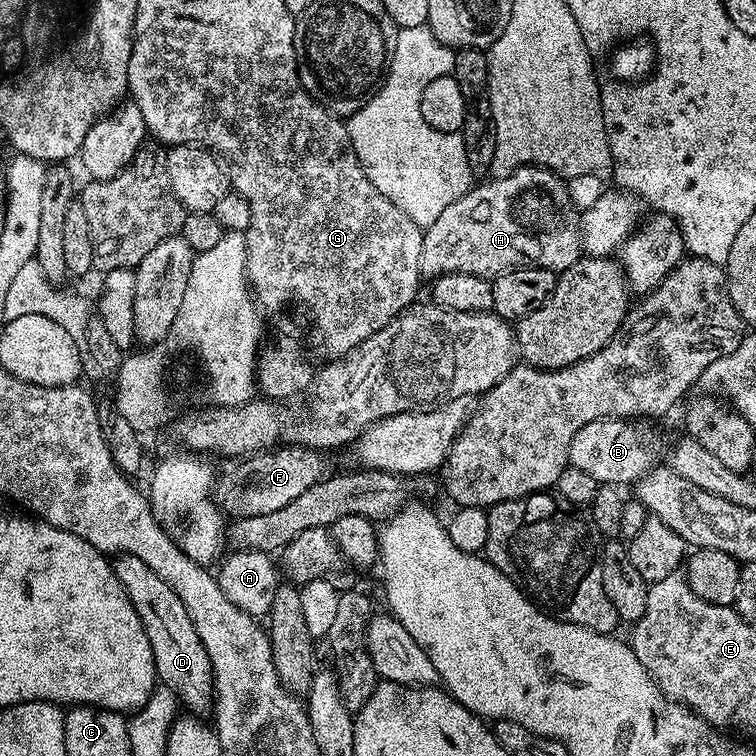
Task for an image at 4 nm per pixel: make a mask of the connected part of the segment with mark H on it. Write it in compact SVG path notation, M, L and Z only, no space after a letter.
M529 166L527 168L514 170L508 176L488 178L485 184L479 184L480 183L477 183L475 186L469 188L465 196L458 198L458 202L450 202L450 206L446 206L446 210L442 210L442 215L439 216L429 228L424 229L422 258L418 258L421 277L435 278L445 276L446 274L474 274L475 276L495 278L501 276L503 272L509 272L512 268L545 268L546 270L559 274L566 271L570 266L574 266L574 262L580 259L582 249L580 246L578 210L572 205L572 199L568 193L565 177L559 176L556 172L552 172L548 168Z

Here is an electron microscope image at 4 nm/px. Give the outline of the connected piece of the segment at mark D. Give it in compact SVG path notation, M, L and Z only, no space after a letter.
M119 553L111 561L118 582L126 590L134 610L138 610L138 618L142 618L142 626L146 630L146 638L150 638L150 650L154 654L156 679L165 684L177 701L184 704L189 713L197 718L204 718L213 711L216 687L212 677L210 658L202 640L198 638L198 630L194 630L194 622L190 622L190 614L186 614L186 606L182 606L182 598L146 566L146 562L134 558L134 554Z

